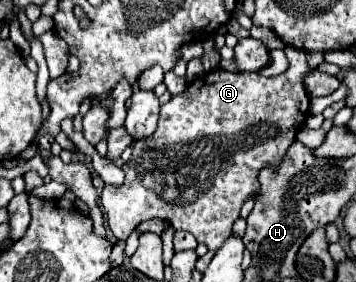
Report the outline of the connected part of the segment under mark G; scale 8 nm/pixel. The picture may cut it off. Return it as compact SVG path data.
M286 46L284 54L290 66L274 78L260 76L258 72L226 72L218 68L194 78L184 92L172 96L170 102L160 108L156 132L146 140L134 142L132 158L122 166L126 184L118 188L104 186L100 194L108 226L118 240L126 240L140 222L162 218L176 230L194 234L194 238L200 244L206 244L210 252L216 252L222 246L222 240L230 234L232 224L240 216L242 202L248 194L258 190L258 168L282 160L286 148L294 142L308 116L310 96L304 80L314 68L308 66L306 54L298 48Z

